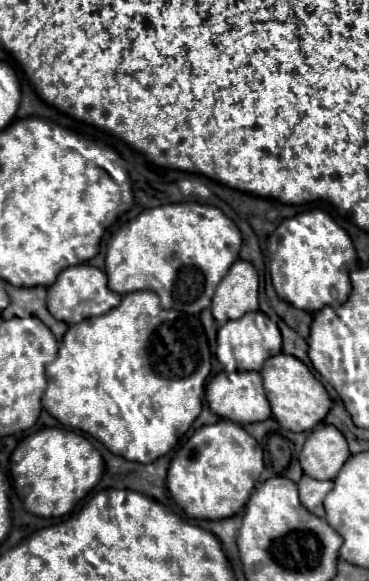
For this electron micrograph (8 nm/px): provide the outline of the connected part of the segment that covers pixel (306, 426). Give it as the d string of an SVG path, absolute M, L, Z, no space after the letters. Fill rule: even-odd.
M277 354L265 362L265 368L261 370L265 394L271 404L273 418L291 432L307 432L313 430L317 424L323 422L327 412L331 410L331 398L325 390L325 386L311 374L311 370L295 356Z

